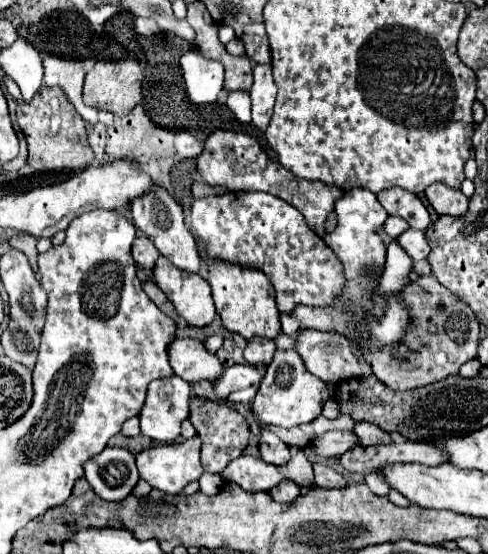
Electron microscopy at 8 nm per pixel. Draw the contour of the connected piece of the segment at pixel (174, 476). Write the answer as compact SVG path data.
M199 435L187 439L185 443L171 443L171 445L159 445L159 447L145 449L137 455L139 475L141 475L141 479L149 481L151 487L155 487L155 489L161 489L161 491L171 493L171 495L181 493L187 483L199 479L203 473L203 467L199 461L199 451L201 451Z

